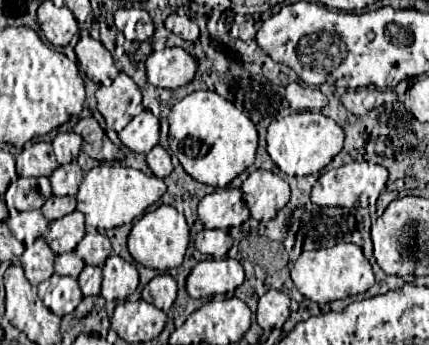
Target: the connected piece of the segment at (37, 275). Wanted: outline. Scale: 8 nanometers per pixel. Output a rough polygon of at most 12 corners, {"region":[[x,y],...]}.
{"region":[[45,238],[27,246],[21,256],[31,284],[51,278],[55,254]]}

